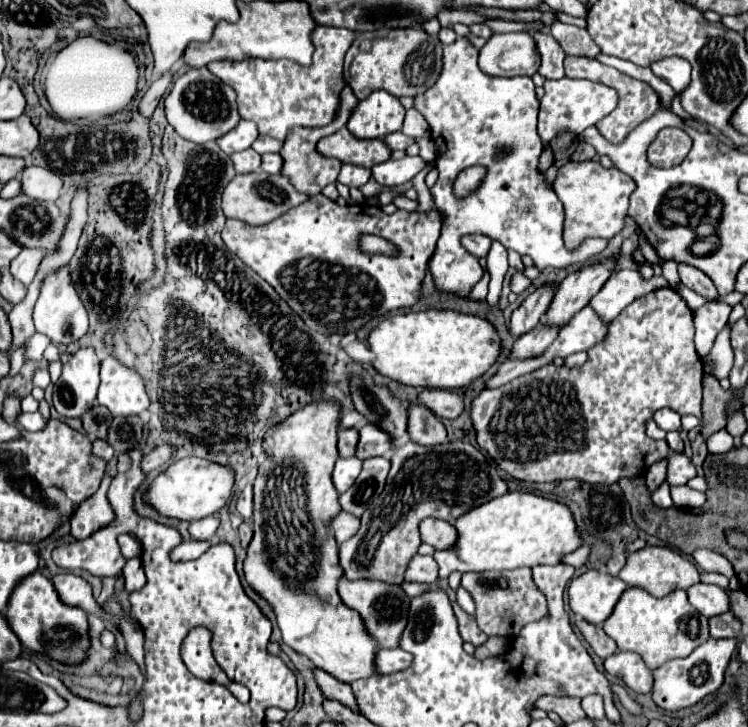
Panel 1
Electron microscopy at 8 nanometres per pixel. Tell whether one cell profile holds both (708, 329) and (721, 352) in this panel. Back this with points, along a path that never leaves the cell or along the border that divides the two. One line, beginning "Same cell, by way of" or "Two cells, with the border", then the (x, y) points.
Two cells, with the border (703, 358), (710, 352), (710, 349), (713, 347), (714, 341), (716, 340), (718, 333), (720, 333), (720, 331), (727, 325)

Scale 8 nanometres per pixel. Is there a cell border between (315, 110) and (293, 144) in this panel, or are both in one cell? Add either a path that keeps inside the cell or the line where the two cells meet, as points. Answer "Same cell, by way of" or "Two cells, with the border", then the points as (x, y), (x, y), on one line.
Two cells, with the border (283, 142), (284, 139), (287, 137), (288, 131), (292, 127), (325, 127), (335, 119), (337, 110), (339, 108), (340, 95), (344, 86), (344, 79)

